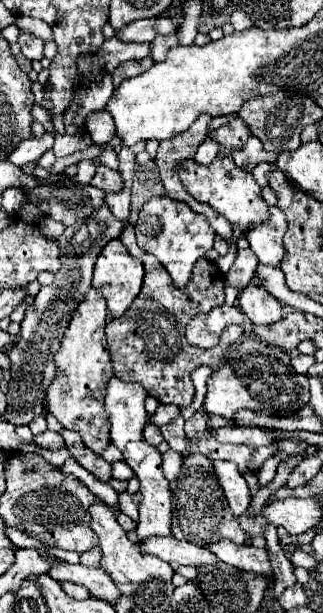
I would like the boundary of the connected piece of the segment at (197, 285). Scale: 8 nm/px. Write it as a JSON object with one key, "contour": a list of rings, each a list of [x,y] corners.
{"contour":[[[133,227],[123,229],[121,243],[127,247],[131,257],[143,261],[145,267],[145,281],[139,297],[133,305],[119,317],[111,319],[105,327],[107,345],[113,357],[115,375],[125,383],[141,383],[151,397],[159,403],[171,403],[181,407],[189,407],[195,395],[191,371],[199,365],[219,367],[223,363],[223,355],[227,353],[229,345],[237,343],[243,331],[223,331],[219,345],[211,349],[199,349],[187,343],[185,327],[197,313],[209,313],[213,307],[223,303],[223,279],[225,275],[217,269],[215,263],[207,261],[205,257],[197,259],[193,267],[193,275],[185,287],[173,287],[173,279],[157,259],[143,249],[139,249],[135,241]]]}

